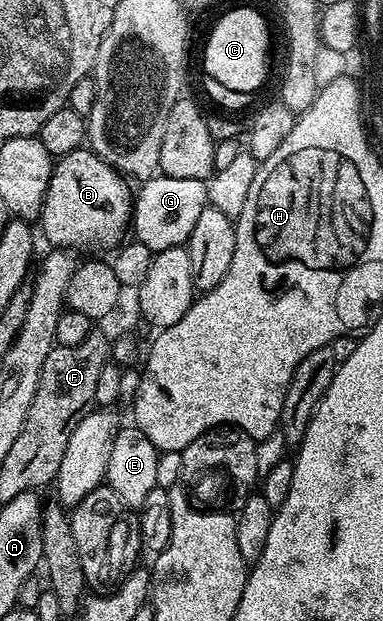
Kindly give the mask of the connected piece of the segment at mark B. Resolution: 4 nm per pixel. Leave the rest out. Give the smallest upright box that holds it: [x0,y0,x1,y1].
[43,146,133,250]

